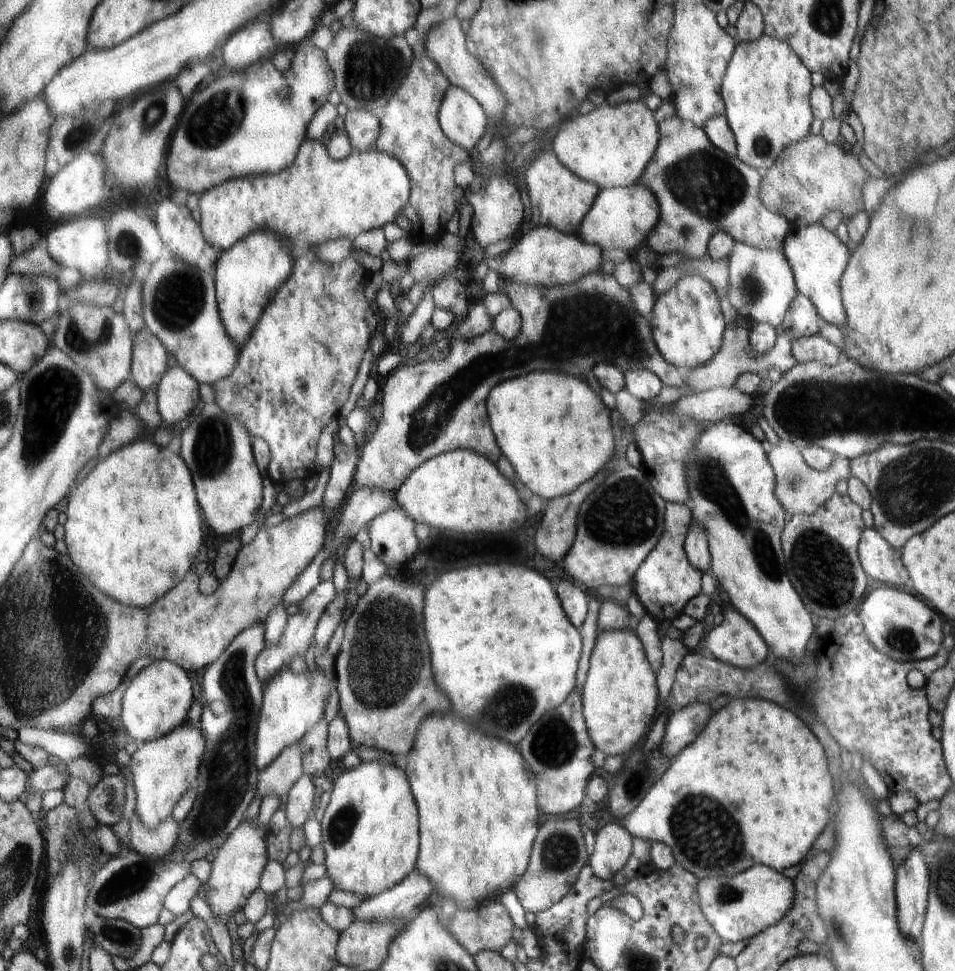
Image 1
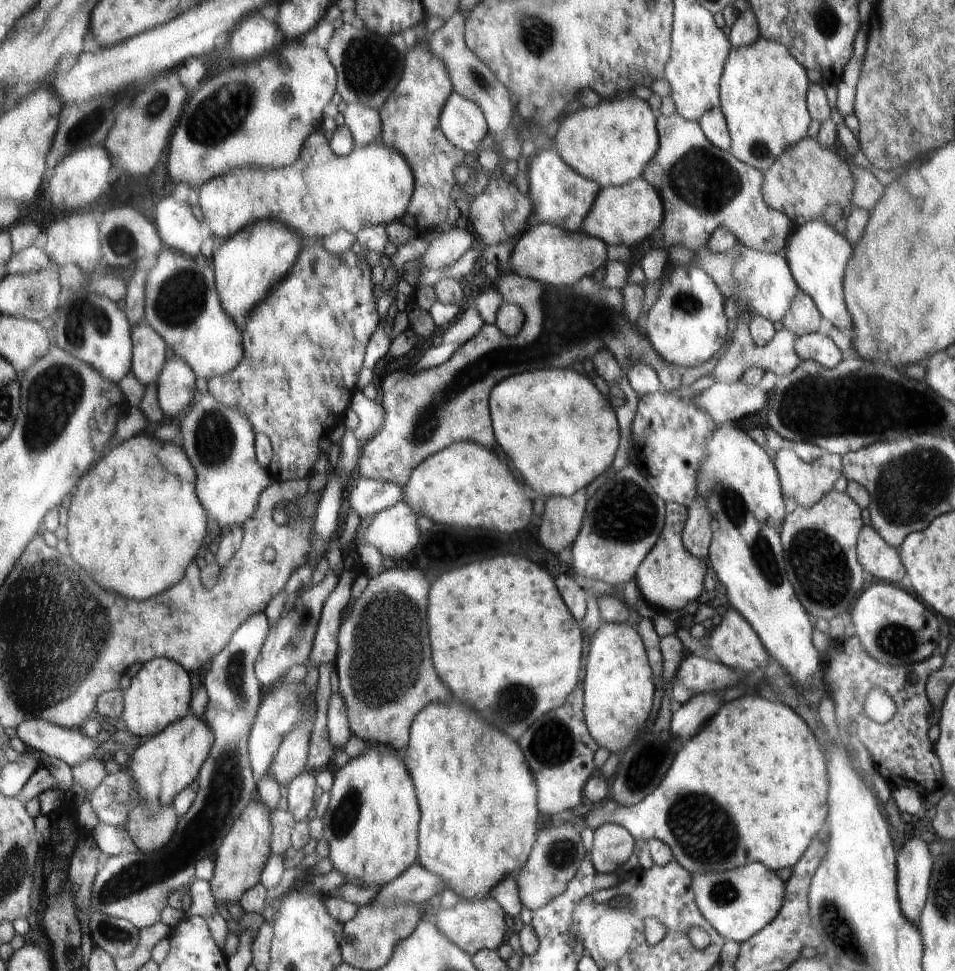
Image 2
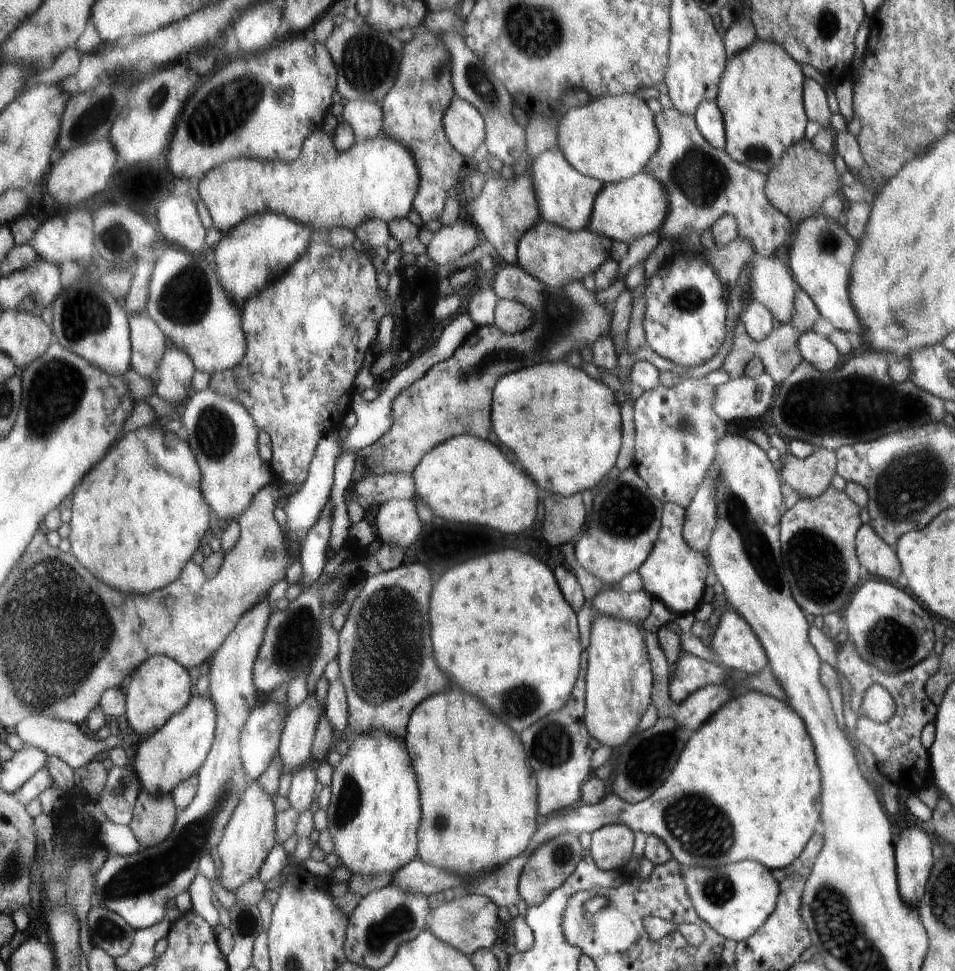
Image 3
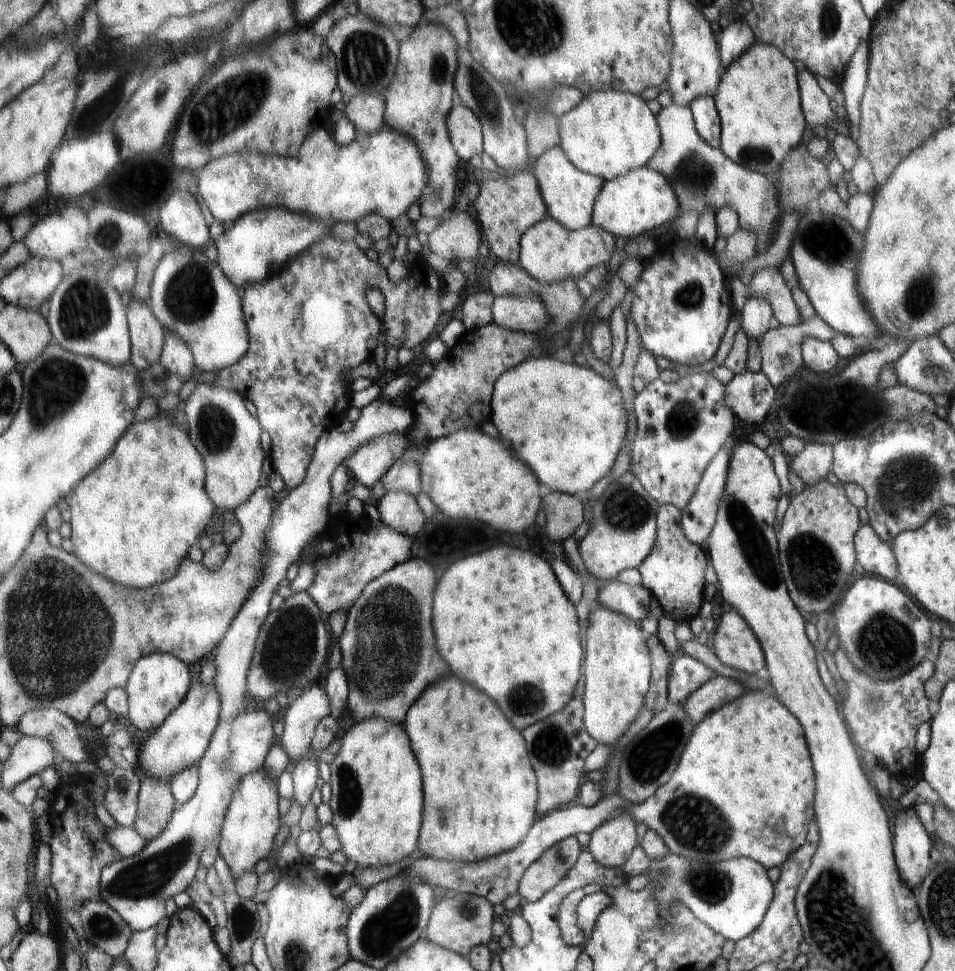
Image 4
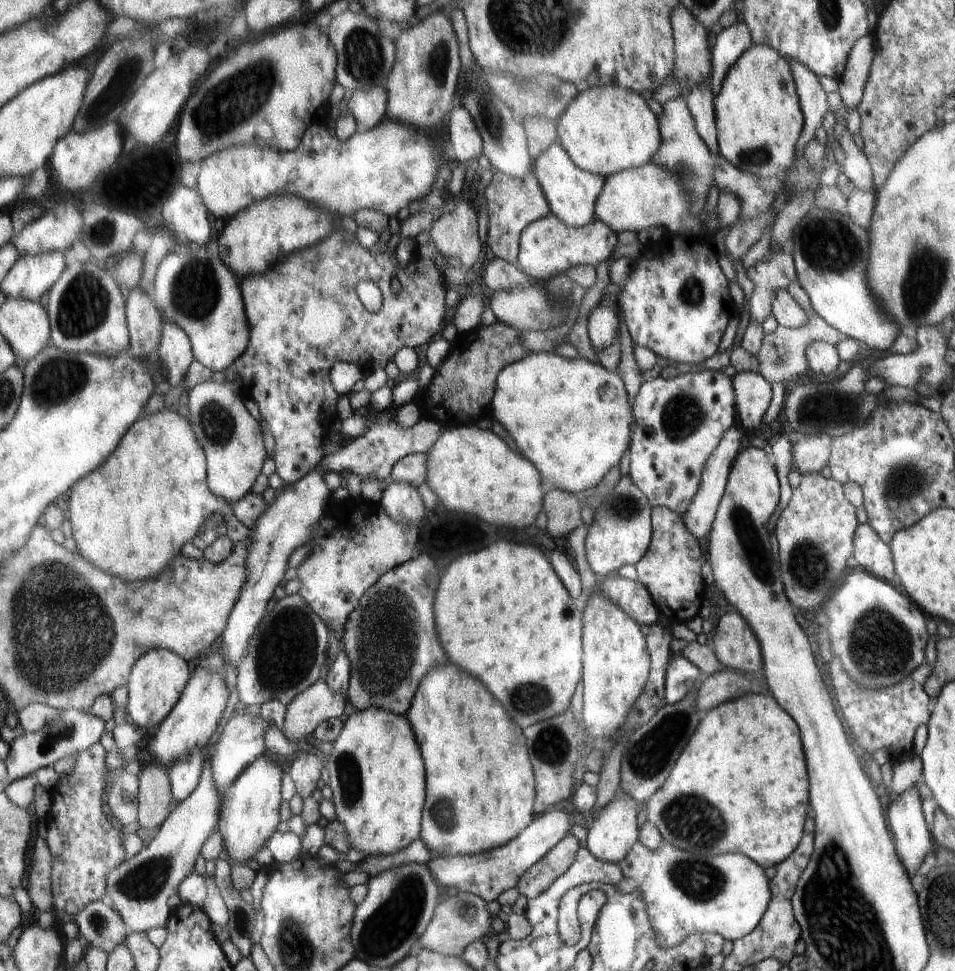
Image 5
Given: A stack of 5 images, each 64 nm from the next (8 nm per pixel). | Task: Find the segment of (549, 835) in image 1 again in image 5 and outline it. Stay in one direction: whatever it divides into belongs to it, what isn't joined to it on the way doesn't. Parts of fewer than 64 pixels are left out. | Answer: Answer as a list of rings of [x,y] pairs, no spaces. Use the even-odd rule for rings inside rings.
[[[568,832],[548,854],[518,880],[516,886],[520,895],[530,900],[547,890],[554,880],[568,871],[581,846],[582,843],[574,834]]]

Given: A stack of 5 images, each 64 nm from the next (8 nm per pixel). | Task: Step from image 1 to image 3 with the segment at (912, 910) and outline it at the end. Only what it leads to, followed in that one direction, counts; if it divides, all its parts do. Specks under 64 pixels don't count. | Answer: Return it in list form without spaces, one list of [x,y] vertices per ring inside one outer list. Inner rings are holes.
[[[917,826],[902,830],[897,844],[897,879],[902,900],[918,908],[932,872],[932,853],[926,834]]]

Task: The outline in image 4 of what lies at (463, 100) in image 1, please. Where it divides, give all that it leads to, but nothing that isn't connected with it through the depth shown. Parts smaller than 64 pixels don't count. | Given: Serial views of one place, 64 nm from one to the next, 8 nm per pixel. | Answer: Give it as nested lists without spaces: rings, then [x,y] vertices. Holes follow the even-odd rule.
[[[460,100],[449,112],[448,130],[450,141],[462,161],[468,162],[476,154],[484,153],[484,130],[481,128],[481,121],[476,113],[460,103]]]

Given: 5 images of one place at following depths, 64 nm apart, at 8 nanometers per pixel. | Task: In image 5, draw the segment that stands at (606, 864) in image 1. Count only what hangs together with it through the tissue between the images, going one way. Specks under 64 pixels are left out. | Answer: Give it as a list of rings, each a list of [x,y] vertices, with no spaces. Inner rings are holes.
[[[622,792],[602,808],[588,824],[588,833],[583,843],[588,851],[603,862],[622,863],[638,840],[638,806],[633,797]]]

